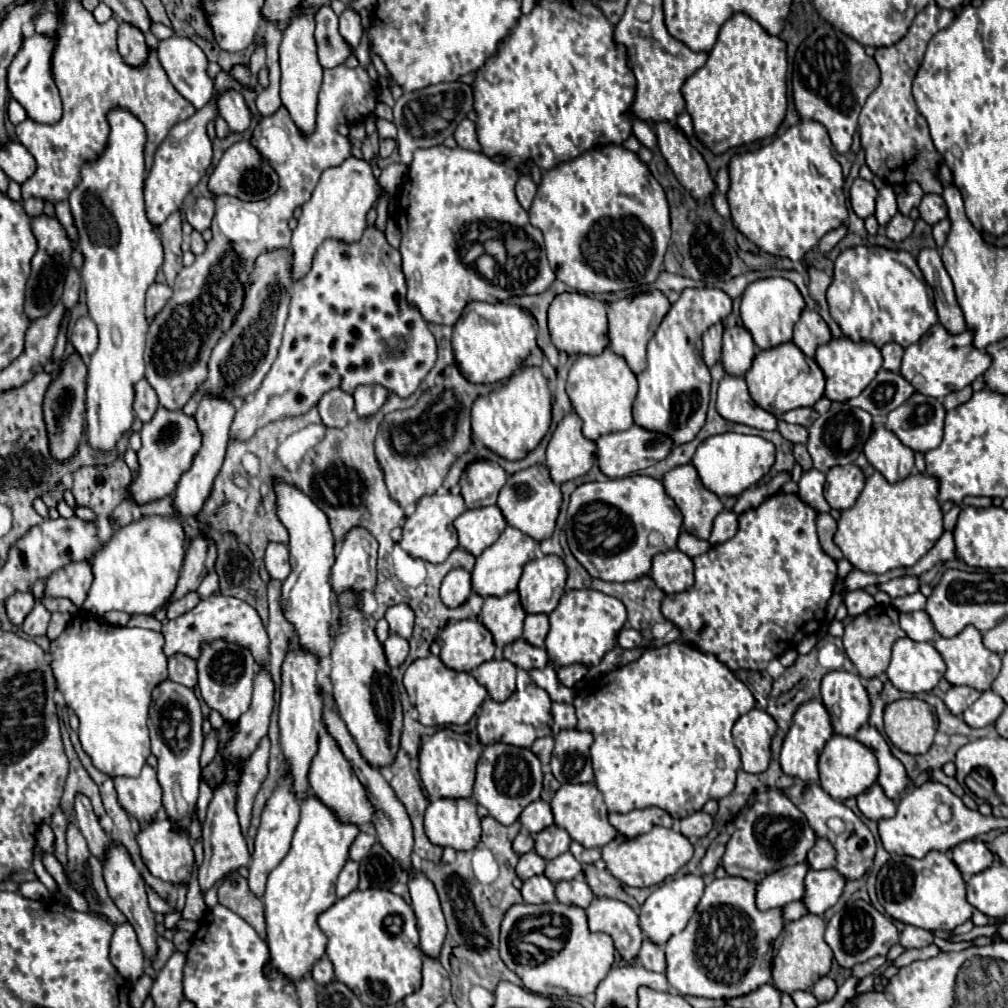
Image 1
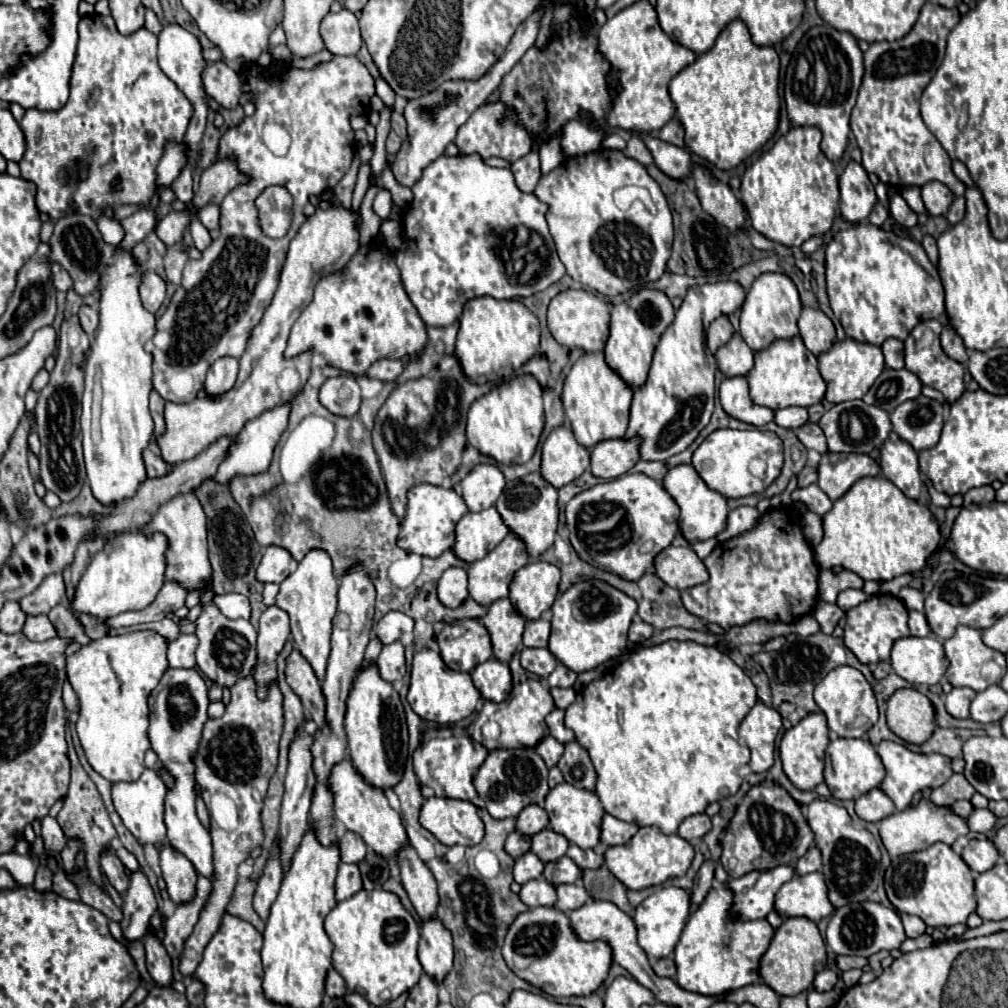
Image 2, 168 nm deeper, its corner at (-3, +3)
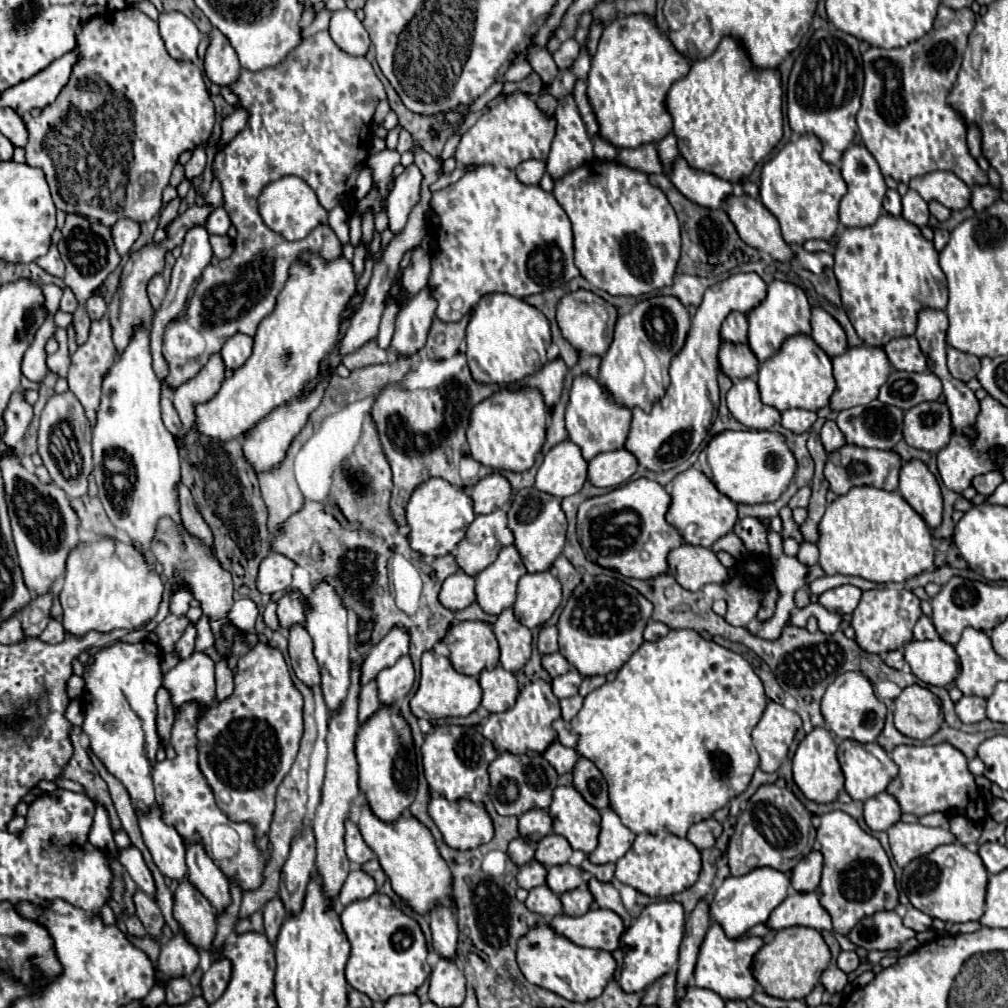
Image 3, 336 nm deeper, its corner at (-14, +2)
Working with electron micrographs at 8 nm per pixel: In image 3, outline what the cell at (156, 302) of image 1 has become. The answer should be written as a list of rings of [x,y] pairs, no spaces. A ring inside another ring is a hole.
[[[154,275],[150,281],[148,281],[148,297],[150,297],[150,303],[154,305],[154,309],[158,309],[162,305],[162,299],[166,295],[166,283],[162,279],[162,275]]]

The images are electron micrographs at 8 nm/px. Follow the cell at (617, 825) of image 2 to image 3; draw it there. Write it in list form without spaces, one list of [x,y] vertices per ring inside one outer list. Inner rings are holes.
[[[606,809],[600,815],[602,821],[600,821],[598,847],[594,849],[594,853],[588,855],[588,859],[596,865],[616,863],[630,849],[636,835],[630,829],[626,829],[626,825],[622,825],[620,817],[612,809]]]

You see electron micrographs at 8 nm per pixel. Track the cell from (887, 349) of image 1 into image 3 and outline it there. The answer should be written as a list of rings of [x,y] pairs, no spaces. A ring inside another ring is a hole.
[[[898,337],[884,347],[890,363],[898,371],[928,371],[926,355],[920,351],[916,337]]]

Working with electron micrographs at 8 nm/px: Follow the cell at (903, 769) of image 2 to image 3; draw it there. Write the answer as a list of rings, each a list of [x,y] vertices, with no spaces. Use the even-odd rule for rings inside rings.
[[[950,743],[938,745],[898,745],[892,751],[892,759],[898,765],[898,777],[888,785],[888,793],[898,801],[902,813],[924,817],[940,811],[944,815],[964,815],[972,823],[984,823],[988,807],[974,775],[968,771],[968,761],[962,751]]]

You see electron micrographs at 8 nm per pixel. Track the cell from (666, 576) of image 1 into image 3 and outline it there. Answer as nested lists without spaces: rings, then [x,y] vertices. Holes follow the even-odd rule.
[[[682,543],[668,555],[670,573],[688,591],[698,591],[708,583],[724,583],[728,579],[726,567],[718,561],[712,549]]]

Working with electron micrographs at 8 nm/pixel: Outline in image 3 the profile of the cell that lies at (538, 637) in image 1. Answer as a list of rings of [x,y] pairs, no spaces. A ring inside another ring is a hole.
[[[542,627],[540,629],[538,651],[540,651],[540,655],[548,655],[548,653],[558,651],[558,629],[556,627]]]

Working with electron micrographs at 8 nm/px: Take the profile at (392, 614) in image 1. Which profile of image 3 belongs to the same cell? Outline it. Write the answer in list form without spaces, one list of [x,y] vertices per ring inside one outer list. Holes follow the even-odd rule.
[[[392,629],[364,657],[362,667],[360,667],[360,685],[366,685],[366,683],[374,681],[376,675],[382,669],[392,667],[398,661],[398,657],[406,655],[408,653],[408,643],[410,643],[410,637],[408,637],[406,629]]]

